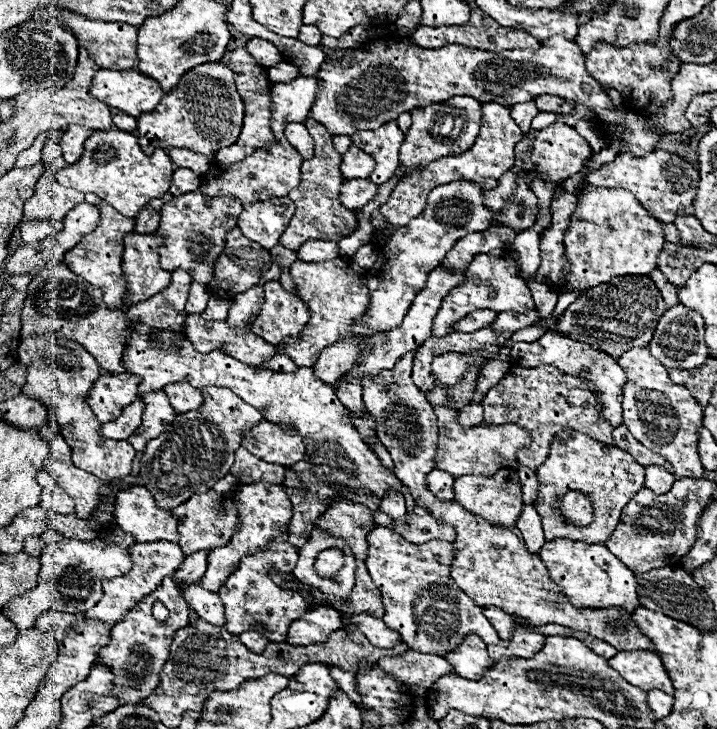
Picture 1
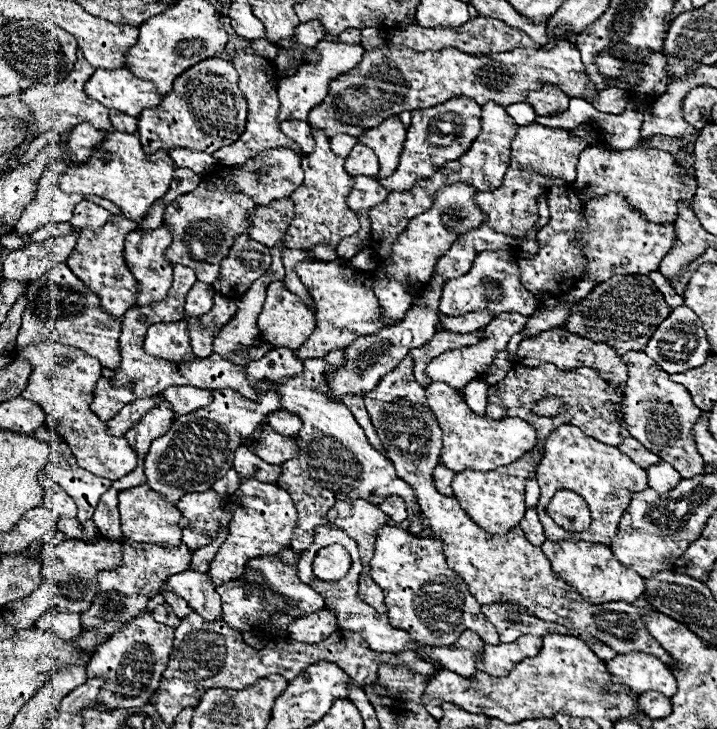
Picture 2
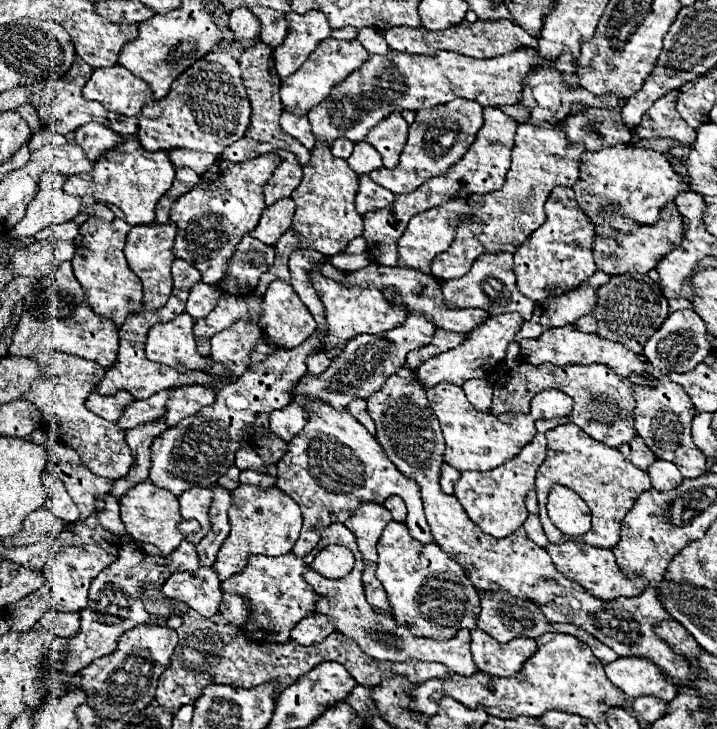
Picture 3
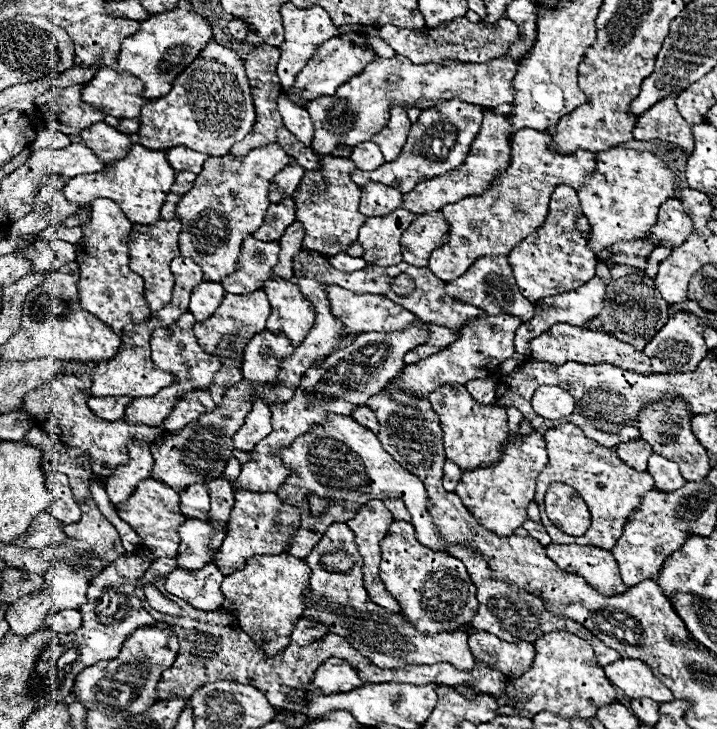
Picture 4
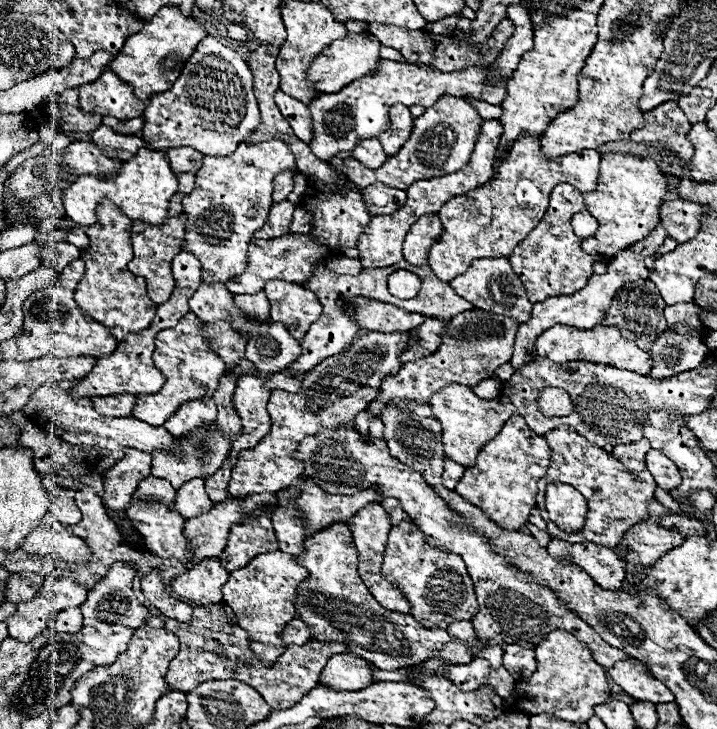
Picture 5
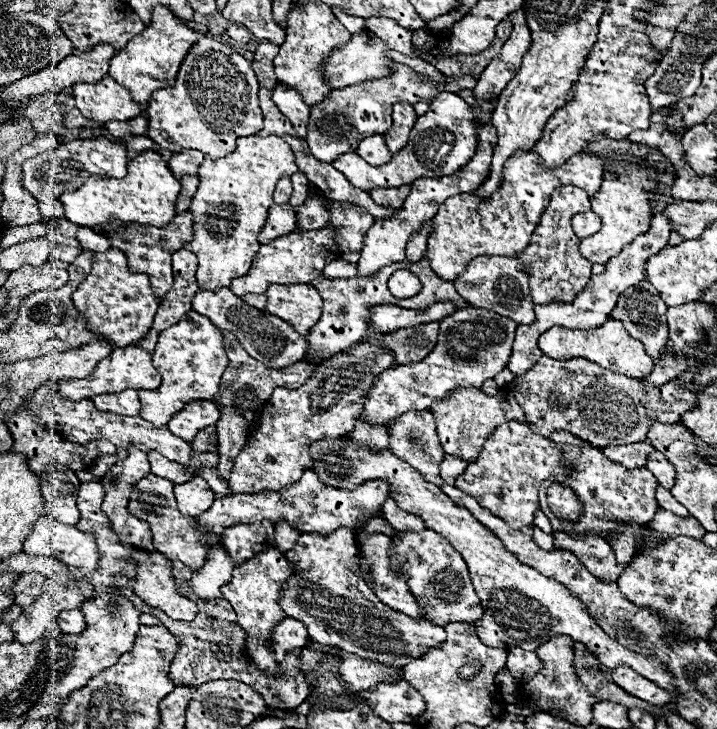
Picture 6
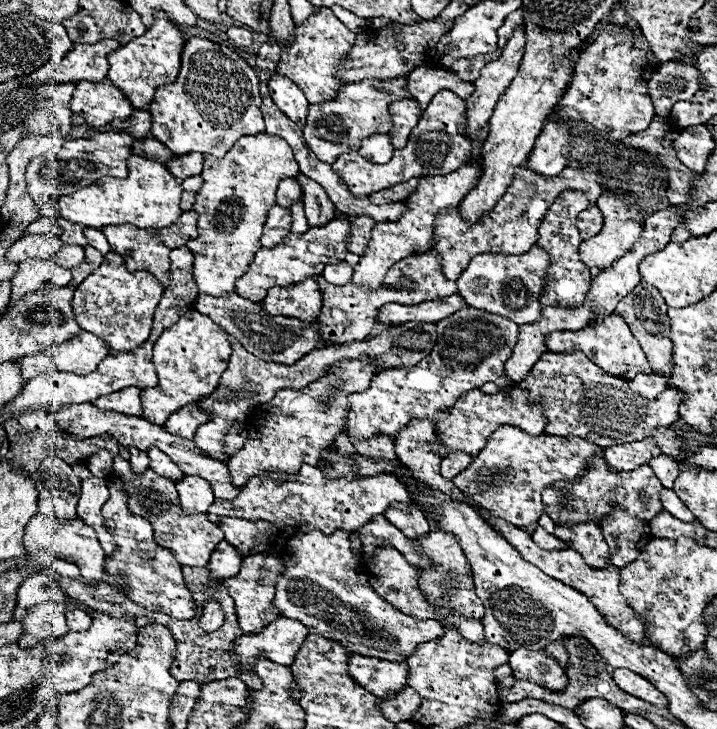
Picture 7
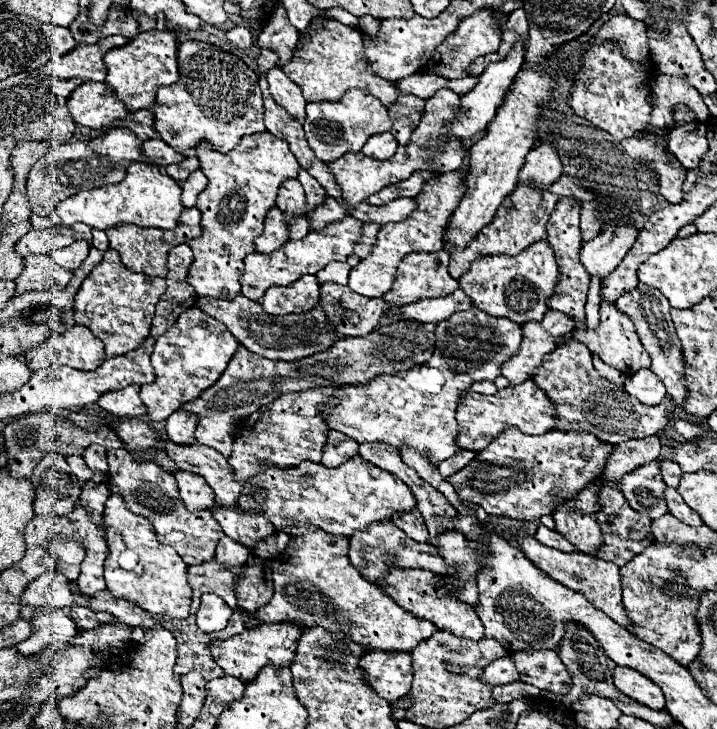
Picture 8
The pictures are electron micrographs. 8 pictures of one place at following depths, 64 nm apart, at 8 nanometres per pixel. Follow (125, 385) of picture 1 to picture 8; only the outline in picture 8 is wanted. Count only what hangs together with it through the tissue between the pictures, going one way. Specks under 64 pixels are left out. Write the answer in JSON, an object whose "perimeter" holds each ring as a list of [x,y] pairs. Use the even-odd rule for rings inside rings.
{"perimeter":[[[132,384],[130,388],[124,388],[118,392],[106,392],[106,396],[102,396],[98,400],[98,406],[114,416],[120,416],[120,418],[144,416],[146,406],[142,404],[138,394],[140,394],[140,386]]]}

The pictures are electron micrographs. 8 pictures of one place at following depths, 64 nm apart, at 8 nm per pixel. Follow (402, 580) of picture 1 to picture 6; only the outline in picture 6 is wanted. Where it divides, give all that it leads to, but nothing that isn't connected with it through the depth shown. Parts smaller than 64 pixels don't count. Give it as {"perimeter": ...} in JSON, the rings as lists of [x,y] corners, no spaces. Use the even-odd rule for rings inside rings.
{"perimeter":[[[434,530],[424,532],[398,532],[392,540],[394,560],[404,564],[408,574],[408,584],[414,596],[418,596],[418,604],[424,610],[424,618],[428,622],[446,626],[448,622],[476,622],[482,618],[480,600],[472,588],[472,580],[468,574],[468,566],[464,566],[464,558],[452,548],[452,544]]]}

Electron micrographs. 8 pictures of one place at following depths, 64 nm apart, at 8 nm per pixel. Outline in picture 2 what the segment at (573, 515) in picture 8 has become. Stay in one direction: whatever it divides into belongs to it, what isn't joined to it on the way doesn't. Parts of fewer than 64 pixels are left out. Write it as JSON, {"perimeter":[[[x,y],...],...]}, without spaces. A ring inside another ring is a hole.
{"perimeter":[[[546,540],[542,544],[542,552],[552,562],[552,568],[558,574],[558,578],[566,580],[566,584],[570,584],[576,592],[580,592],[588,602],[594,604],[606,604],[618,600],[634,602],[644,594],[644,578],[638,576],[634,570],[624,568],[608,546],[590,542],[572,542],[572,540],[564,542]]]}

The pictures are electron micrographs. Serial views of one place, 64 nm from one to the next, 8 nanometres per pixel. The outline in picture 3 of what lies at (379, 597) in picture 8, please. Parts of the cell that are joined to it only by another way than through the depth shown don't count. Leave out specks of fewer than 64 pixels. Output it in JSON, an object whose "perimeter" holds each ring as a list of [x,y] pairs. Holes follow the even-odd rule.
{"perimeter":[[[338,522],[330,524],[322,532],[318,546],[310,554],[304,556],[304,562],[310,566],[314,562],[314,558],[318,556],[318,552],[324,550],[326,546],[330,546],[330,544],[346,546],[348,550],[354,552],[354,556],[356,556],[354,570],[348,576],[338,578],[338,580],[330,580],[330,578],[320,576],[318,572],[308,570],[308,572],[304,572],[304,580],[314,588],[316,596],[322,598],[322,600],[316,602],[316,612],[328,614],[328,620],[334,624],[336,632],[342,632],[344,636],[350,636],[350,640],[354,640],[358,646],[362,646],[362,652],[366,652],[368,656],[372,656],[378,662],[406,662],[406,660],[440,662],[440,664],[446,664],[452,672],[462,674],[462,676],[472,676],[478,670],[476,664],[472,662],[472,654],[470,654],[470,630],[462,628],[454,638],[444,640],[444,642],[420,638],[420,636],[414,636],[410,632],[410,628],[396,624],[396,620],[390,612],[382,612],[380,608],[374,608],[366,602],[364,586],[362,586],[362,568],[364,568],[362,556],[358,552],[354,534],[344,524],[338,524]]]}

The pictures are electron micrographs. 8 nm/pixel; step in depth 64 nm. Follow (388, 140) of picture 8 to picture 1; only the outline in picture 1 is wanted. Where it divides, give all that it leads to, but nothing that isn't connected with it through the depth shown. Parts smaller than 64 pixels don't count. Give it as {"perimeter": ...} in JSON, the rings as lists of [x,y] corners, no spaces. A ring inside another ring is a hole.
{"perimeter":[[[350,146],[350,150],[342,158],[340,170],[346,180],[368,178],[370,172],[374,172],[374,160],[370,154],[362,152],[358,146]]]}

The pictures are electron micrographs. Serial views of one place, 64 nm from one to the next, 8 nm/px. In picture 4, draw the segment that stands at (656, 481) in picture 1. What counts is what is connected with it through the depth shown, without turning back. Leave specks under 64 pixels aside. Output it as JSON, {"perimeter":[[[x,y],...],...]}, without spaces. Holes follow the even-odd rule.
{"perimeter":[[[652,452],[648,458],[648,472],[654,476],[656,488],[662,492],[672,492],[686,484],[686,480],[678,472],[678,464],[658,456],[656,452]]]}

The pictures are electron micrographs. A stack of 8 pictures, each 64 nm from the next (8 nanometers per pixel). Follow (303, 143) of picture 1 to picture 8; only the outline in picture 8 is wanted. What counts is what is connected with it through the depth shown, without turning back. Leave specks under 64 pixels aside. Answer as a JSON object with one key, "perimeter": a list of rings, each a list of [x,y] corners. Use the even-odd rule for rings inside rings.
{"perimeter":[[[278,66],[266,72],[266,80],[270,84],[270,94],[274,96],[274,100],[302,124],[306,116],[306,100],[298,84],[294,84]]]}

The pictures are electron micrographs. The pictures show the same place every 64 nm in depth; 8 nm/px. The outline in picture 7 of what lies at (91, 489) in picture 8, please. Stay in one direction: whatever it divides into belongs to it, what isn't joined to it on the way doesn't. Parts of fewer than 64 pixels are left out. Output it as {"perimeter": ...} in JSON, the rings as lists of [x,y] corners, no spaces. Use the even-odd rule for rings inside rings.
{"perimeter":[[[90,476],[88,480],[82,480],[78,516],[98,532],[98,540],[100,540],[104,552],[106,552],[106,556],[110,556],[114,552],[116,544],[114,544],[112,536],[106,532],[106,526],[102,520],[102,506],[106,500],[108,500],[108,488],[106,488],[106,480],[102,476]]]}

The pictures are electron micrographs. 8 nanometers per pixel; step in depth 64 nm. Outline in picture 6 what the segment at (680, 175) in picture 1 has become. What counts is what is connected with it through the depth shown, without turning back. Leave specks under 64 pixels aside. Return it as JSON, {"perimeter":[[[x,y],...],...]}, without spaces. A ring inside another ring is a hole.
{"perimeter":[[[606,166],[602,188],[598,194],[590,198],[592,210],[602,218],[602,228],[594,236],[582,240],[580,244],[582,256],[586,256],[586,260],[590,260],[592,264],[608,264],[610,258],[618,256],[622,248],[630,246],[634,238],[644,234],[650,226],[650,218],[654,216],[654,212],[650,210],[654,188],[656,188],[656,176],[648,170]]]}

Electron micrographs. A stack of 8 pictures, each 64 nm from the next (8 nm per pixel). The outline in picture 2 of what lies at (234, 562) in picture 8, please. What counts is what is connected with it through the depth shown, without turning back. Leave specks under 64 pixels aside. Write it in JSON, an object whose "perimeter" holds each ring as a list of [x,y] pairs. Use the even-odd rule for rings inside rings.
{"perimeter":[[[186,570],[180,574],[174,574],[166,580],[168,590],[174,590],[178,596],[182,596],[194,612],[198,612],[206,620],[218,620],[222,614],[220,608],[220,596],[216,592],[216,584],[206,572],[194,572]]]}

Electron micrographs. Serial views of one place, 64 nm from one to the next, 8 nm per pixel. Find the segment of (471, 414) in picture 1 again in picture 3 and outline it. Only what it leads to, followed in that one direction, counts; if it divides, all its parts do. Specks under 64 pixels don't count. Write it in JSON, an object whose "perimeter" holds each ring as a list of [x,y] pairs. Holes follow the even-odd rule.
{"perimeter":[[[472,378],[466,380],[466,384],[462,386],[468,400],[474,404],[474,408],[478,408],[480,412],[486,412],[492,404],[492,382],[490,380],[480,380],[480,378]]]}

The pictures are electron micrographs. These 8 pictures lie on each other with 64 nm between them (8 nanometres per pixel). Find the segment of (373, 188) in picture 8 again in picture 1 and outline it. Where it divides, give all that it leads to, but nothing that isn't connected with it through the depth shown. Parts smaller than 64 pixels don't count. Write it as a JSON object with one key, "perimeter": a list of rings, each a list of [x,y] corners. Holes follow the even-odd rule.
{"perimeter":[[[454,96],[446,102],[438,102],[432,106],[420,106],[414,108],[412,112],[412,126],[406,132],[404,144],[400,148],[400,178],[410,176],[410,172],[418,172],[422,166],[446,158],[446,156],[456,156],[466,152],[480,128],[480,102],[470,98],[470,96]]]}

